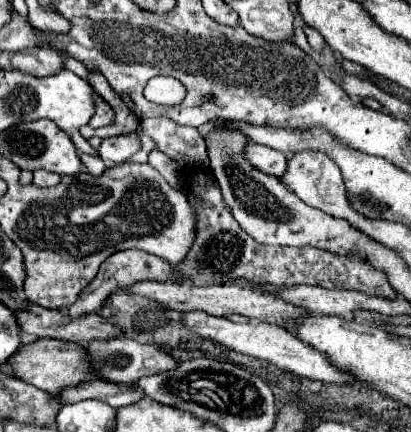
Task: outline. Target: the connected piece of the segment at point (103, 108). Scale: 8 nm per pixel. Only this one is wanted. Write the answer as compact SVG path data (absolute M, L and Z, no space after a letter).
M93 89L93 93L95 93L95 113L93 113L89 125L93 129L97 129L97 127L105 127L105 125L109 125L113 121L113 111L107 105L107 101L95 89Z

